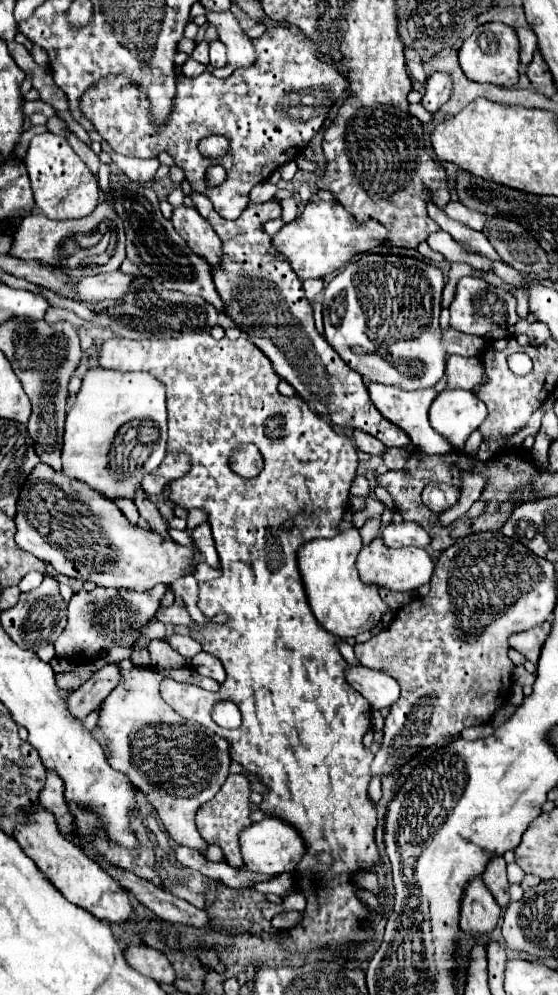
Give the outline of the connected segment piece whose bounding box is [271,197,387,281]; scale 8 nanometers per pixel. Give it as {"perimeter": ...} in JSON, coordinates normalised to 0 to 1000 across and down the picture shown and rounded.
{"perimeter":[[[561,198],[529,222],[511,224],[504,232],[486,240],[486,246],[514,258],[522,270],[539,282],[579,280],[590,274],[611,270],[629,258],[647,254],[679,252],[694,238],[694,230],[676,222],[643,224],[615,206],[604,202],[575,202]]]}

